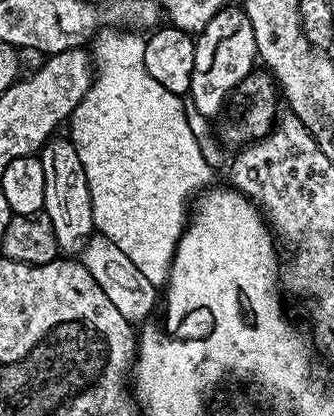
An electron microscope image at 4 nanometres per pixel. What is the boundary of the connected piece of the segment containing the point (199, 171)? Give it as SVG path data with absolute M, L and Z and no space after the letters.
M108 27L96 34L90 45L94 58L92 85L71 115L70 139L76 144L82 167L86 167L95 232L116 243L119 250L130 257L134 266L154 286L160 287L167 282L168 274L172 271L176 245L186 228L184 204L188 197L195 198L201 191L207 190L213 181L212 169L188 122L189 110L186 105L184 110L180 102L183 101L181 94L166 91L166 87L162 87L162 83L158 83L158 79L146 71L144 43L145 38L136 31Z

